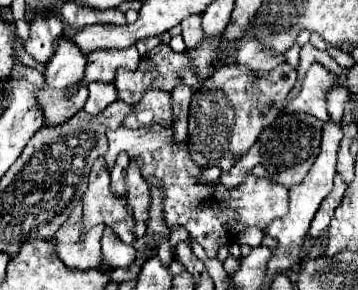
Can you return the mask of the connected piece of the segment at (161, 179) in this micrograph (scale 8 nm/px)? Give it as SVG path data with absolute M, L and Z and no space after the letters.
M141 126L141 128L117 128L107 130L109 138L109 150L103 156L105 168L111 170L115 164L115 158L119 152L127 152L129 158L143 158L143 176L155 186L163 188L165 196L165 210L163 218L165 224L173 230L177 226L187 228L189 236L195 238L207 252L209 258L217 256L217 248L221 244L229 244L235 240L237 232L245 230L247 226L257 226L265 230L275 218L283 218L287 214L287 188L271 184L267 178L255 178L247 174L241 186L237 188L223 188L221 184L215 186L201 186L195 182L195 178L203 172L199 168L185 144L171 144L173 130L163 126Z

